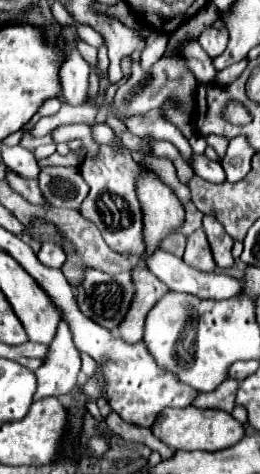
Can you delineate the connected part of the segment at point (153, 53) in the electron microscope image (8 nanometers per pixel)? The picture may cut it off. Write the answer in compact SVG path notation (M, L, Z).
M164 34L150 36L146 40L146 45L141 54L141 66L144 70L149 70L151 66L164 54L168 38Z

